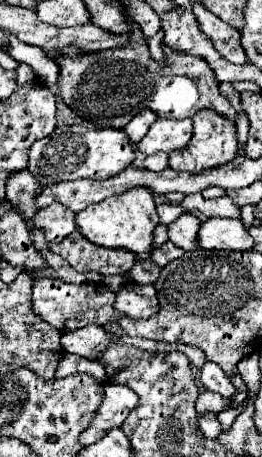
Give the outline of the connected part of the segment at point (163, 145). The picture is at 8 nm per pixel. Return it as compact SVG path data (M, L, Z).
M158 118L148 134L138 142L138 148L146 154L154 154L154 152L170 152L170 150L178 150L184 148L188 144L188 140L192 138L192 120L184 118L184 120L164 120Z

